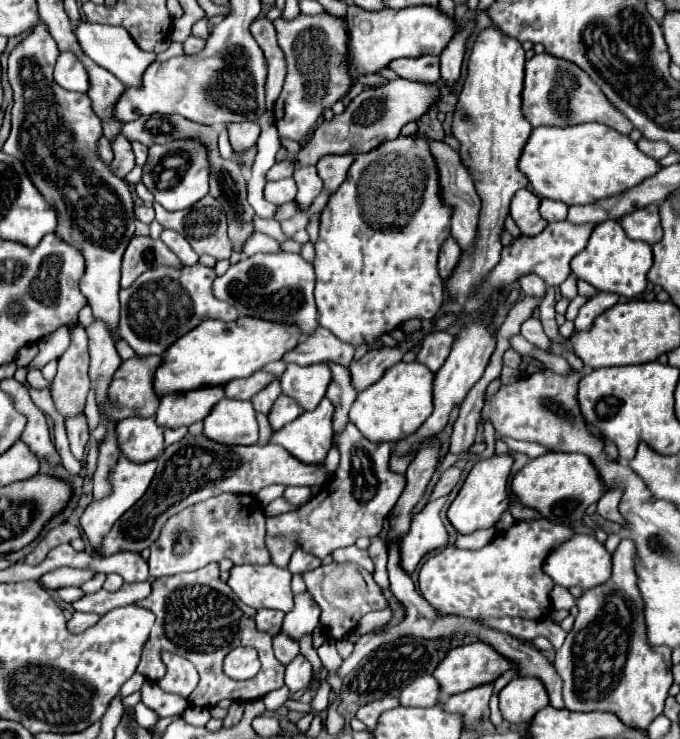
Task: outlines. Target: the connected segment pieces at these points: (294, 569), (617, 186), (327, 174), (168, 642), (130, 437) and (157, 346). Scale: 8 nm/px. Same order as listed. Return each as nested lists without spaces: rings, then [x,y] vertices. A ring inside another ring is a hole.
[[[297,549],[289,561],[289,571],[291,573],[305,573],[305,571],[311,571],[311,569],[317,569],[321,565],[321,561],[317,557],[313,557],[311,553],[303,551],[303,549]]]
[[[603,123],[535,127],[521,151],[517,167],[531,181],[535,195],[563,201],[565,205],[585,205],[617,195],[661,169],[659,163],[643,155],[627,135]]]
[[[323,155],[317,161],[317,173],[325,183],[325,189],[333,193],[345,181],[353,161],[355,161],[355,155]]]
[[[209,563],[203,569],[191,573],[177,573],[169,577],[159,577],[153,581],[153,591],[145,601],[137,601],[135,605],[149,609],[155,613],[155,625],[145,643],[141,663],[137,671],[151,681],[159,681],[165,675],[165,665],[161,661],[161,651],[171,651],[181,657],[187,657],[199,671],[199,685],[191,693],[189,703],[199,707],[215,707],[221,699],[235,701],[255,701],[265,697],[267,693],[281,689],[285,665],[281,665],[271,647],[271,637],[267,633],[259,633],[255,627],[255,613],[249,605],[241,603],[239,597],[229,589],[227,583],[219,579],[219,565]],[[235,647],[255,647],[261,659],[261,671],[253,679],[235,681],[225,677],[223,659]]]
[[[127,417],[119,421],[117,437],[121,453],[135,463],[151,461],[163,451],[163,429],[155,417]]]
[[[183,265],[181,269],[173,267],[157,267],[145,271],[137,277],[137,281],[119,291],[121,299],[121,325],[117,333],[125,339],[139,357],[145,355],[163,355],[169,345],[173,345],[179,337],[189,333],[205,319],[221,319],[221,321],[235,321],[237,309],[233,305],[219,301],[213,297],[213,281],[215,269],[197,265]]]

